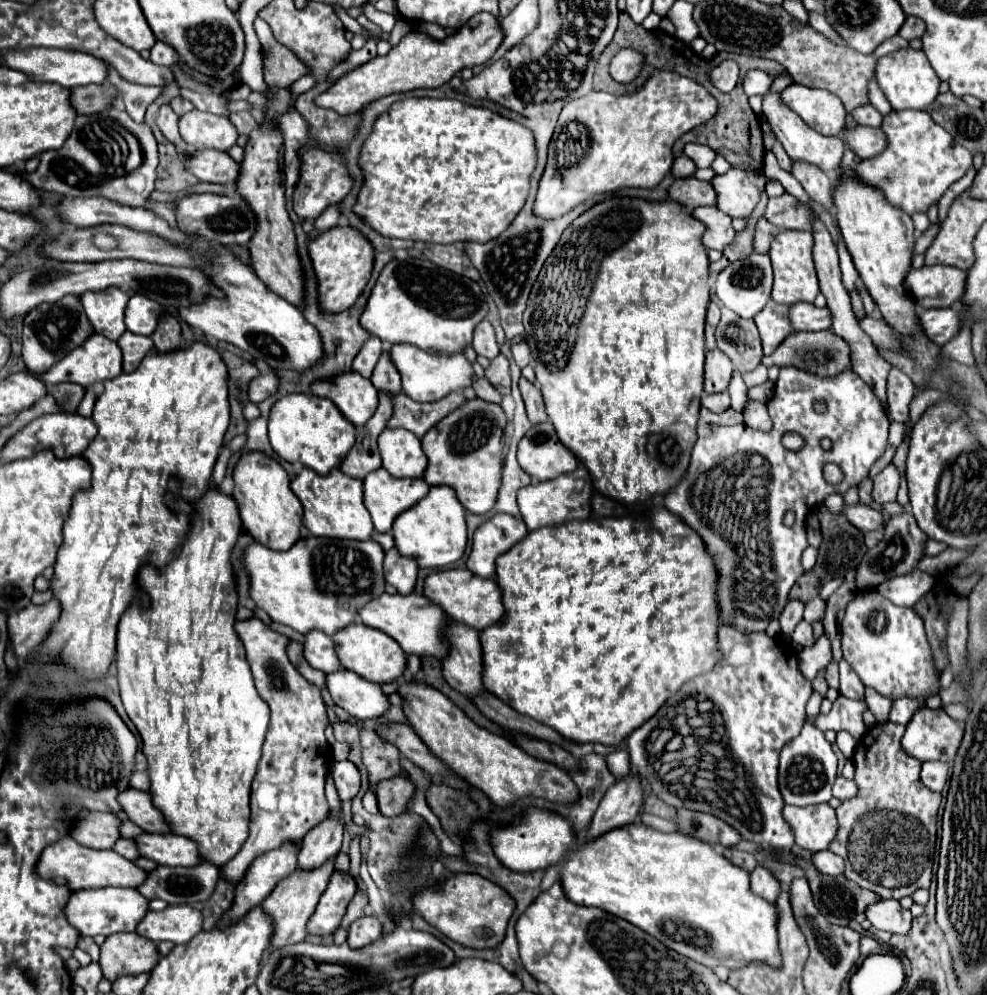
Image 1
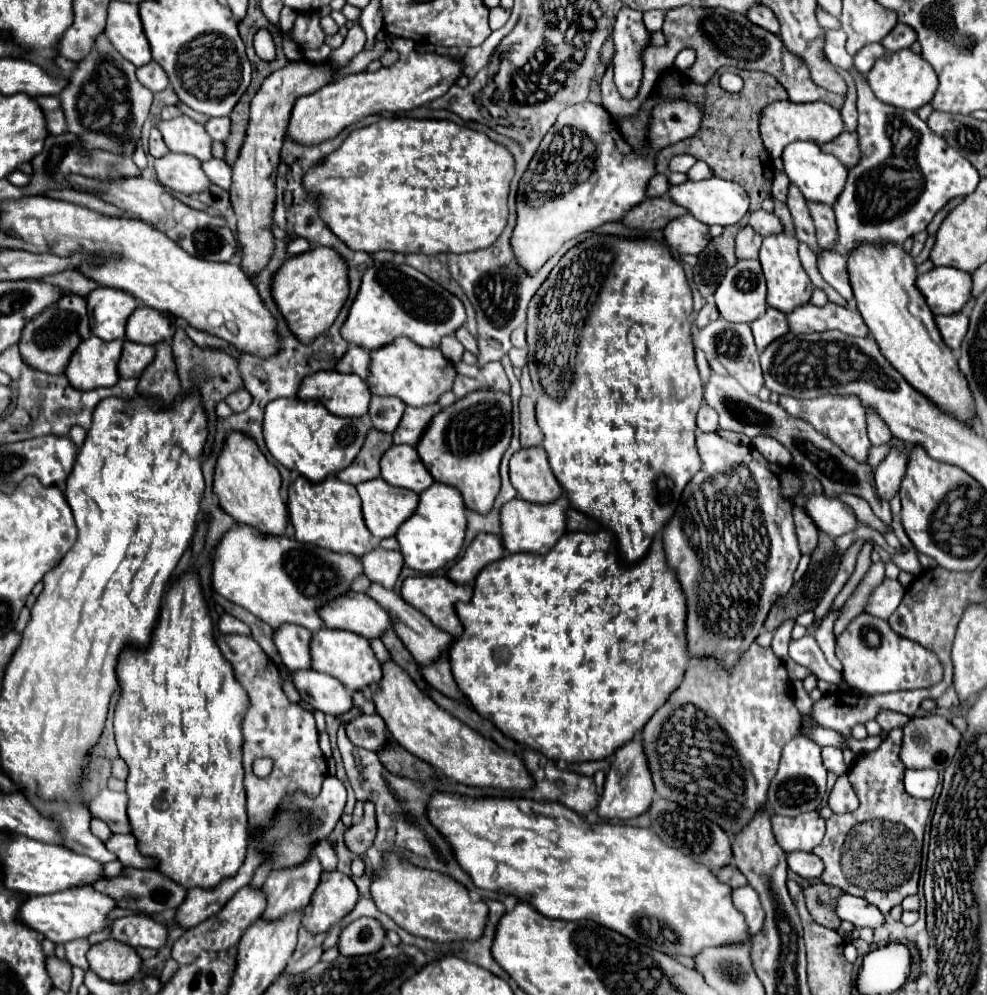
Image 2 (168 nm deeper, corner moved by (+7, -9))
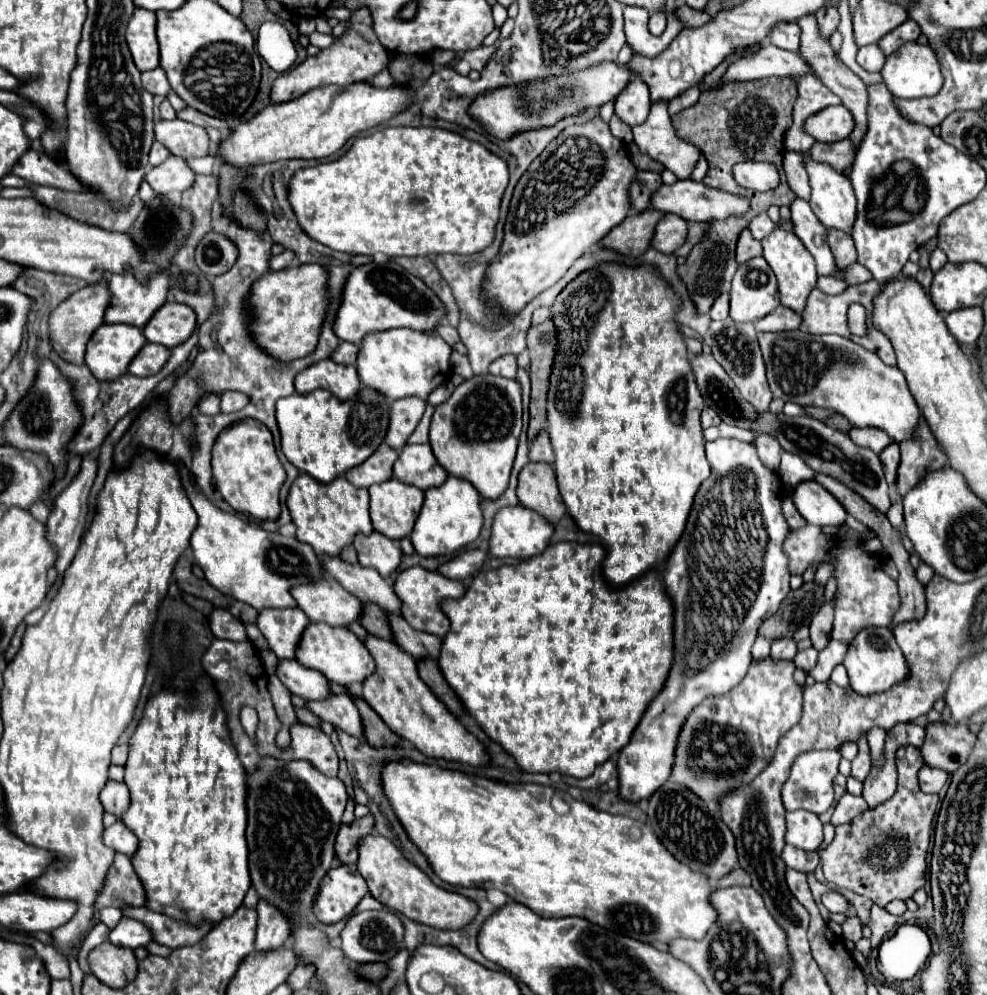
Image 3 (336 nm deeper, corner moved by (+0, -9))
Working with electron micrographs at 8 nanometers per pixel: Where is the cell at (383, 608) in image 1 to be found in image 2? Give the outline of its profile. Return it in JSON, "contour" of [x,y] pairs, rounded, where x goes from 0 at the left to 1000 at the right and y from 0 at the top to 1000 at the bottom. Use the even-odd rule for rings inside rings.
{"contour":[[[363,595],[344,599],[344,603],[340,603],[340,607],[332,607],[324,619],[328,619],[330,631],[355,633],[373,643],[387,641],[393,633],[399,631],[397,619],[389,615],[381,603]]]}

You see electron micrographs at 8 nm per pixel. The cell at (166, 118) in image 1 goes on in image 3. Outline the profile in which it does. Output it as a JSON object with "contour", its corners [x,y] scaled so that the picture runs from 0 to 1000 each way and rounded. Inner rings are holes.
{"contour":[[[155,143],[153,153],[151,153],[151,165],[153,165],[153,167],[159,167],[159,165],[163,165],[165,161],[169,161],[171,157],[173,157],[173,153],[171,153],[169,149],[165,149],[165,145]]]}

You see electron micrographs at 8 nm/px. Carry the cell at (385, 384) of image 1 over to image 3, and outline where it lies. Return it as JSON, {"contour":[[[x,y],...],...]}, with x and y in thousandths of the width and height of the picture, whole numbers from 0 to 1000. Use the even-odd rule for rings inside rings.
{"contour":[[[406,400],[396,406],[396,426],[390,438],[390,446],[398,452],[406,452],[412,446],[412,440],[420,434],[433,404],[427,400]]]}

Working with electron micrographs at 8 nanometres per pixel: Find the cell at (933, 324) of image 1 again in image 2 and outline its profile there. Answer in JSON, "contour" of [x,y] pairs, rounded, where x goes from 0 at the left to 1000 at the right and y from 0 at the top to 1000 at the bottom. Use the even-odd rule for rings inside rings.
{"contour":[[[971,314],[971,316],[960,316],[960,318],[948,318],[946,322],[948,322],[948,328],[950,328],[958,348],[969,352],[981,332],[981,318]]]}

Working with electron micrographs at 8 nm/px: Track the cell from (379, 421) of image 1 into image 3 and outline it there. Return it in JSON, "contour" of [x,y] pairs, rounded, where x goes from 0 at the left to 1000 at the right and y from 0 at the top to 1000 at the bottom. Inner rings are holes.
{"contour":[[[386,446],[384,454],[380,454],[380,458],[374,458],[370,462],[370,466],[366,466],[364,470],[356,470],[356,474],[352,474],[350,480],[360,490],[374,490],[376,486],[392,484],[398,480],[400,462],[402,462],[402,454],[396,450],[390,450],[390,446]]]}

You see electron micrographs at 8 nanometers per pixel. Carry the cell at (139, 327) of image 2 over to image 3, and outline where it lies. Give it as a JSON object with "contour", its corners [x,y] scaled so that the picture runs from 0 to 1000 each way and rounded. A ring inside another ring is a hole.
{"contour":[[[167,304],[147,326],[145,334],[149,344],[177,350],[187,342],[191,342],[198,330],[200,330],[200,318],[189,306]]]}

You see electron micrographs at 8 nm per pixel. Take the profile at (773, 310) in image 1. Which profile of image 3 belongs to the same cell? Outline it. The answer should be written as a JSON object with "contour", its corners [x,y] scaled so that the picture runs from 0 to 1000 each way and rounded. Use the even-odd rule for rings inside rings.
{"contour":[[[787,308],[779,314],[773,322],[765,324],[767,334],[793,334],[793,332],[807,332],[812,326],[812,318],[795,308]]]}

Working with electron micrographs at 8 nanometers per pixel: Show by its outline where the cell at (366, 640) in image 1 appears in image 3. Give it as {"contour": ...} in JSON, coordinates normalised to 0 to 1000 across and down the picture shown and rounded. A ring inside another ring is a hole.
{"contour":[[[313,627],[309,631],[299,653],[299,663],[311,671],[323,673],[327,679],[331,679],[331,683],[345,689],[356,689],[360,685],[366,687],[366,683],[370,683],[376,673],[380,673],[376,657],[362,639],[352,631],[335,631],[333,627]]]}

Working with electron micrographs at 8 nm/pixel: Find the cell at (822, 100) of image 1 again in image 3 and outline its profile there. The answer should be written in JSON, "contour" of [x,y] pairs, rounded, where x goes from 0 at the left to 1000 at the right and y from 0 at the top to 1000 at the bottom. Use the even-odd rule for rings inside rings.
{"contour":[[[842,107],[822,117],[816,125],[816,133],[828,143],[848,143],[860,139],[866,129],[866,121],[856,107]]]}

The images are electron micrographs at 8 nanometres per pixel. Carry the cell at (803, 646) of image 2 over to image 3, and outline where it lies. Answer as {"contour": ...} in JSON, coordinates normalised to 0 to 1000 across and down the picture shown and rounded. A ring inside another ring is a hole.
{"contour":[[[818,651],[818,653],[814,653],[814,655],[807,655],[805,661],[803,661],[803,665],[805,665],[807,671],[820,675],[820,673],[828,667],[828,657],[830,657],[830,655],[828,655],[826,651]]]}

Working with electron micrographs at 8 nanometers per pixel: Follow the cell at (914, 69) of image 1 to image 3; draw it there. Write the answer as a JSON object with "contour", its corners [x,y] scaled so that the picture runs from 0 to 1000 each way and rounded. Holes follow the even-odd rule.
{"contour":[[[919,42],[907,54],[903,54],[897,60],[893,74],[895,74],[895,82],[899,90],[909,98],[947,96],[955,86],[955,76],[953,76],[947,52],[943,50],[941,44],[931,44],[931,42]]]}

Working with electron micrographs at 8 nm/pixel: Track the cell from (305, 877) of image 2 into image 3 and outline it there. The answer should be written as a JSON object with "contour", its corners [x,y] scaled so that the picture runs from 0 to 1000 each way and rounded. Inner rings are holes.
{"contour":[[[262,907],[260,909],[260,943],[258,943],[258,955],[260,957],[273,957],[287,953],[291,945],[295,943],[295,935],[291,933],[291,925],[279,917],[273,909]]]}

